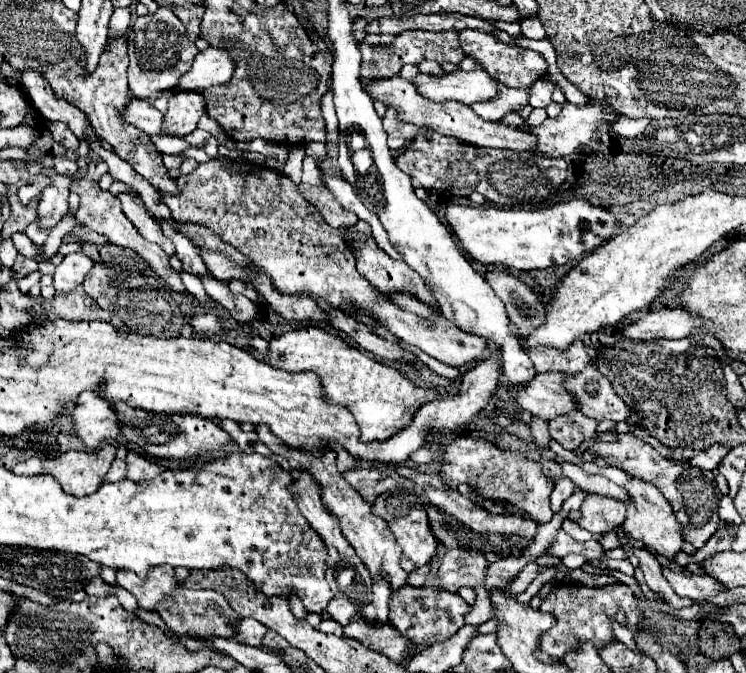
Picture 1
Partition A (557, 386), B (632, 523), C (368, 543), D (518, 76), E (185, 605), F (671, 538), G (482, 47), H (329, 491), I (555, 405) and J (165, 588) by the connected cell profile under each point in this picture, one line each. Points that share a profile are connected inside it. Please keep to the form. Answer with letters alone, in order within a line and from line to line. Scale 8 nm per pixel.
A I
B F
C H
D G
E
J

